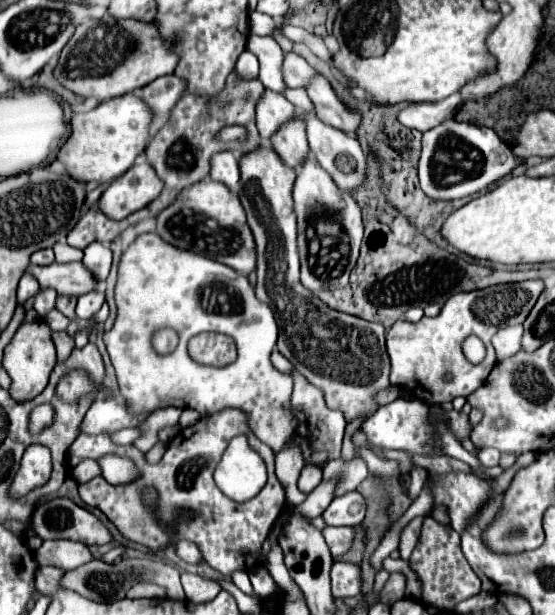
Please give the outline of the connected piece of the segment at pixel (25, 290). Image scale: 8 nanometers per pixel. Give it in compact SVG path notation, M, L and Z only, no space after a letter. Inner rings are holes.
M22 275L20 283L18 283L18 303L24 303L26 299L34 297L40 291L38 281L32 275Z

